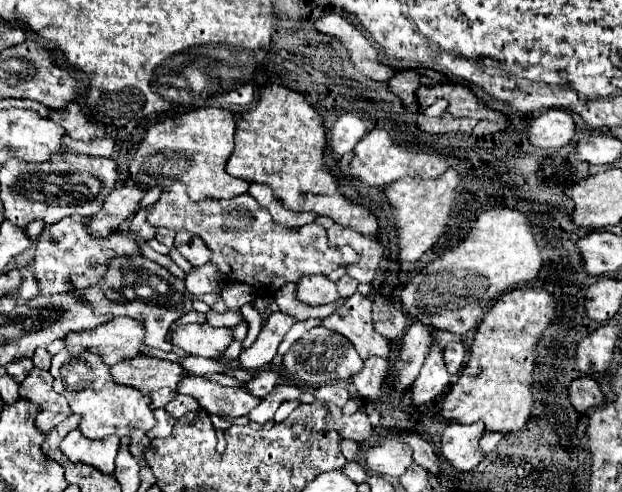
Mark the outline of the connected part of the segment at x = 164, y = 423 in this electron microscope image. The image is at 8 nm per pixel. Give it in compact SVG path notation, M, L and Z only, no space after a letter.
M157 408L155 410L155 420L157 424L149 430L149 438L165 438L171 434L173 430L173 424L175 424L175 418L169 418L169 414L165 414L165 408Z

